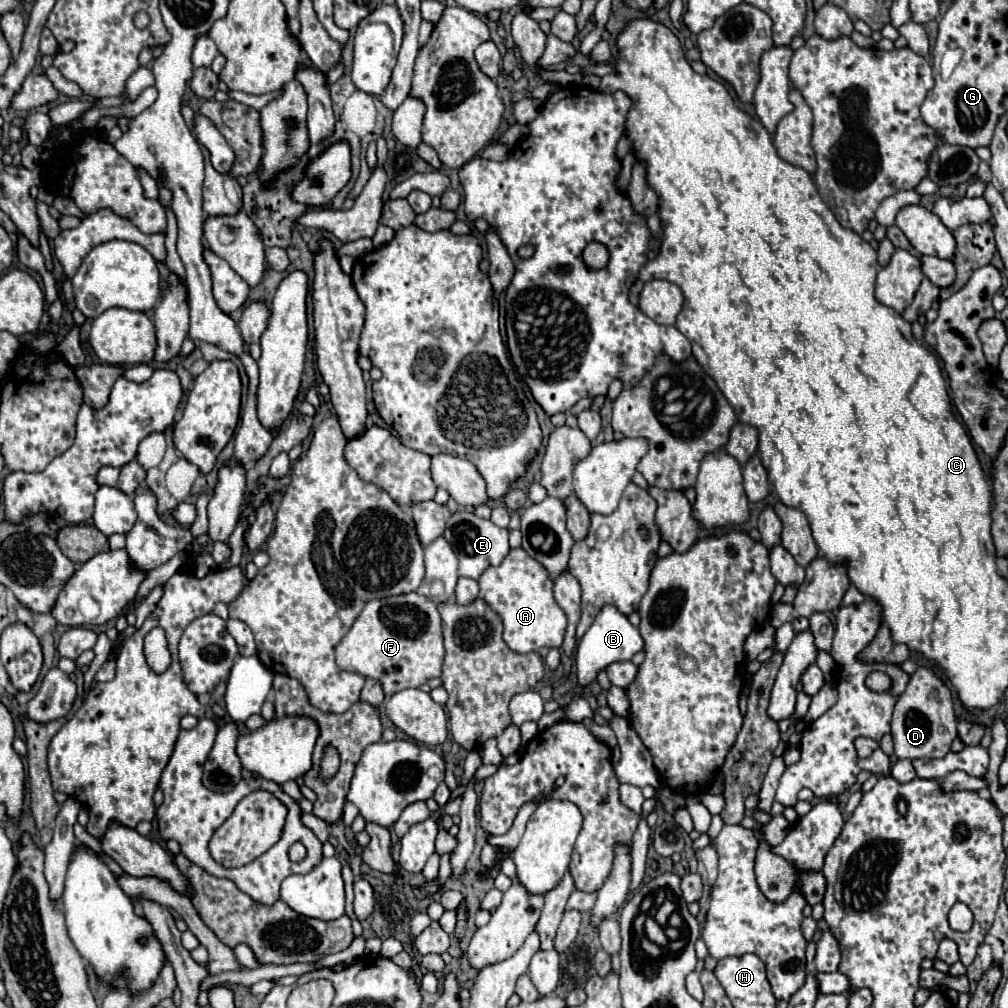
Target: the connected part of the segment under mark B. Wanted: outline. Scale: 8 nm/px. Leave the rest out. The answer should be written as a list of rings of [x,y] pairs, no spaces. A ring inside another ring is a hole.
[[[605,606],[597,614],[597,618],[593,620],[591,628],[585,632],[585,636],[577,644],[577,676],[579,676],[579,682],[581,684],[593,682],[599,670],[607,668],[611,662],[617,662],[617,660],[631,660],[631,656],[635,652],[639,652],[641,648],[643,648],[643,638],[639,634],[639,630],[617,608]]]

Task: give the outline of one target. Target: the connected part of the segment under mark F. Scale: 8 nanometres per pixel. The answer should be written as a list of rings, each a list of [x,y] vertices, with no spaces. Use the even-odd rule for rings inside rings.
[[[417,592],[371,600],[335,648],[337,666],[381,682],[385,696],[405,688],[419,688],[431,678],[441,676],[445,658],[441,616],[437,606]]]

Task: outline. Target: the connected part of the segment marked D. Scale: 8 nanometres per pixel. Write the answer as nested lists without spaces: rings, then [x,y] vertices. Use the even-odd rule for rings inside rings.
[[[917,668],[905,692],[899,696],[893,720],[891,720],[891,736],[895,742],[895,756],[897,758],[943,758],[951,742],[957,736],[957,718],[953,712],[953,700],[949,688],[929,670],[929,668]]]

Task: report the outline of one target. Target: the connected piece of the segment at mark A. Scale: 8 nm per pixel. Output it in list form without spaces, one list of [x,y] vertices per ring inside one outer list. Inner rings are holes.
[[[523,548],[511,550],[499,566],[483,572],[479,578],[479,598],[501,616],[503,640],[513,652],[527,654],[543,646],[561,648],[567,616],[553,598],[553,582],[549,580],[549,574]]]

